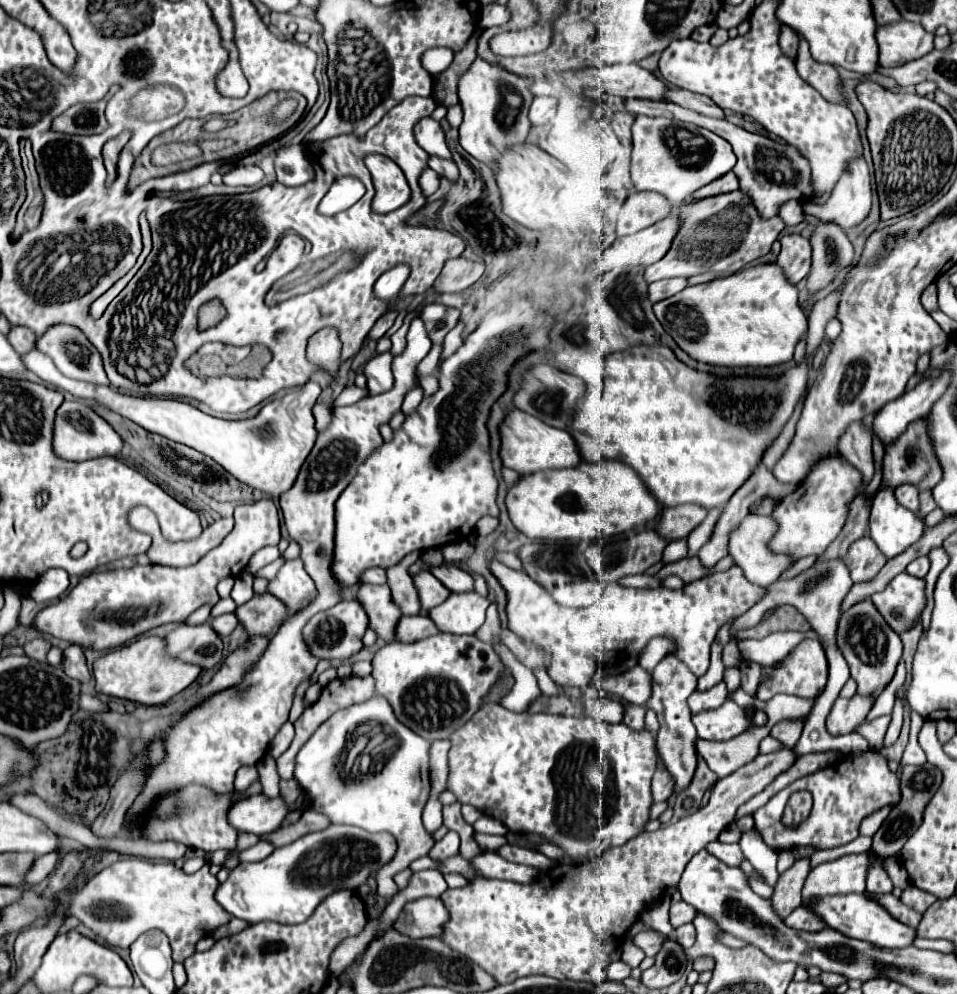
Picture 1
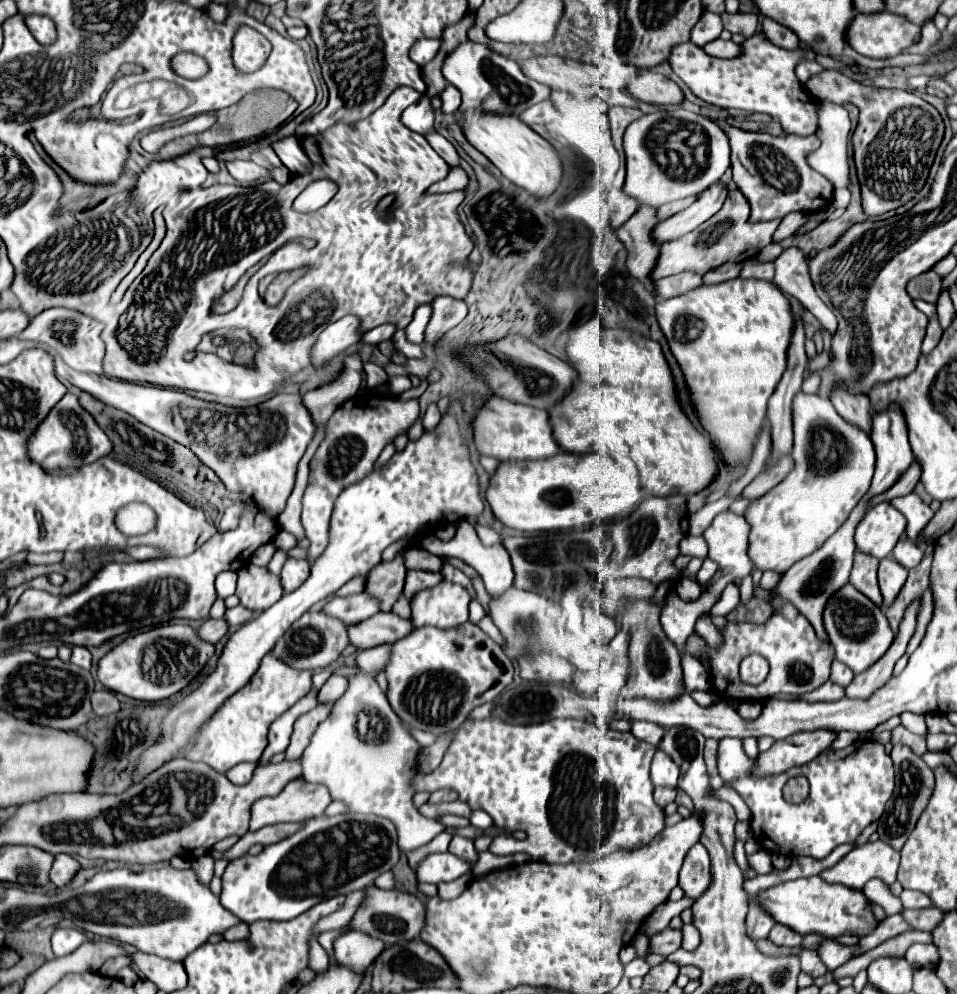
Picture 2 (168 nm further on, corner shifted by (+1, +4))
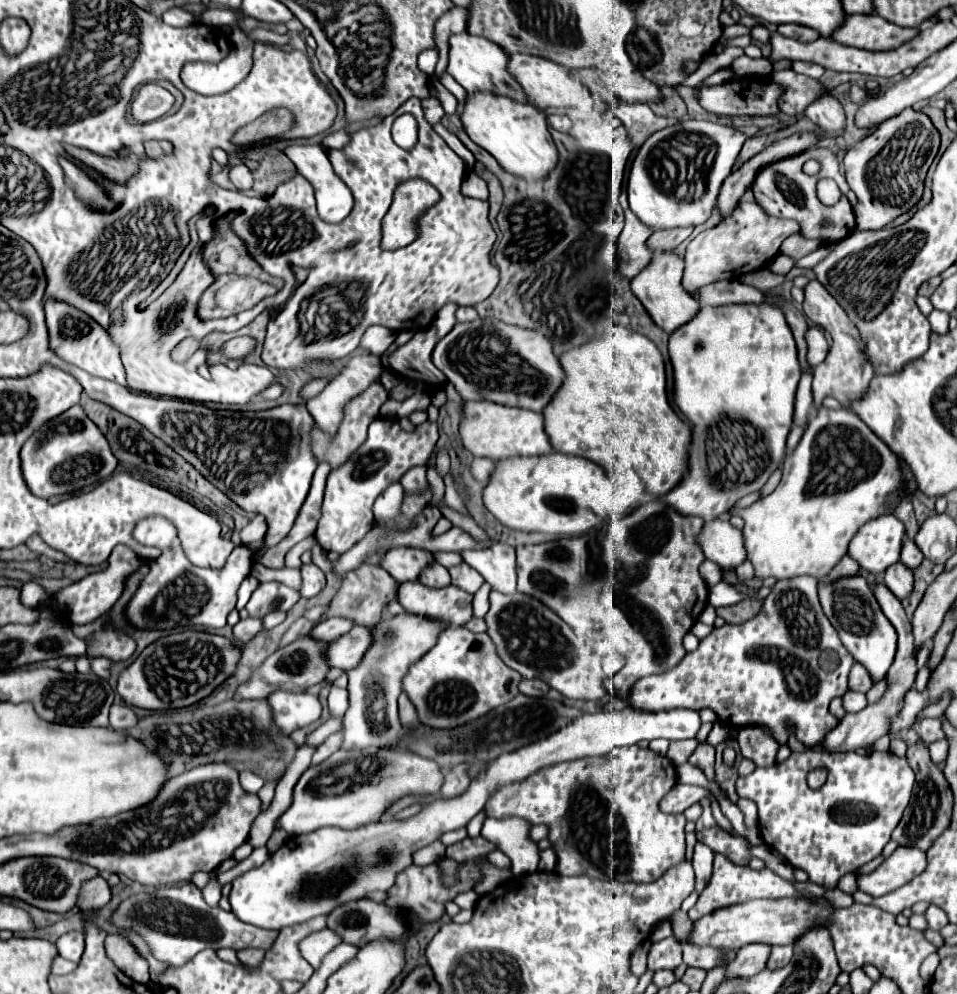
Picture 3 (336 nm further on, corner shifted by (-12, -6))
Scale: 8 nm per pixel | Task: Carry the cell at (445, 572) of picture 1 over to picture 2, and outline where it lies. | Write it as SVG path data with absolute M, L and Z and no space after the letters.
M407 548L403 552L403 560L407 570L429 570L429 572L439 572L443 562L439 556L427 552L425 548Z

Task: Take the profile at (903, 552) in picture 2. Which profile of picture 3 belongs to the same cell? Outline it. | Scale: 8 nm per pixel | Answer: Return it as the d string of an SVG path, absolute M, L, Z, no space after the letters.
M906 538L906 542L902 544L902 556L900 556L902 564L906 564L910 570L918 568L922 564L922 552L918 550L918 546L914 546L914 542L910 538Z

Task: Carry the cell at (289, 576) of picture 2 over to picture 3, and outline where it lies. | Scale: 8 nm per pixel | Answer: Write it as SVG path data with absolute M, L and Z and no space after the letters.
M304 564L302 566L302 588L300 588L300 594L304 598L316 596L324 588L324 584L326 584L324 572L316 564Z

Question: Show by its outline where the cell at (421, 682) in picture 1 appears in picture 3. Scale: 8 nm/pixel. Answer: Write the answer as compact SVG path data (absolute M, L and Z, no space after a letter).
M452 626L442 630L438 636L438 642L434 648L430 648L416 664L410 666L408 674L402 680L402 688L408 694L410 702L414 704L418 712L418 720L434 730L446 730L464 726L466 722L472 722L480 718L482 714L488 714L490 710L510 702L516 694L520 694L518 684L522 682L522 676L516 670L510 670L496 654L496 646L488 634L474 634L470 630L454 630Z

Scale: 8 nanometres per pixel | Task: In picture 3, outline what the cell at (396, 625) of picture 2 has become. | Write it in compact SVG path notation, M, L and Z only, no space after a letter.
M356 626L354 630L350 630L348 634L336 638L330 644L330 666L332 668L342 668L342 670L350 670L356 668L366 650L372 646L372 628L370 626Z

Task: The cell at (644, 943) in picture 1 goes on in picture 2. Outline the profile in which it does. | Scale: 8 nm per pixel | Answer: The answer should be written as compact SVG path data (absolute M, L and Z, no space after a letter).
M665 928L663 932L655 934L649 942L651 942L651 950L655 954L663 954L663 956L669 956L671 952L675 952L677 948L681 948L681 930L675 930L675 928Z

